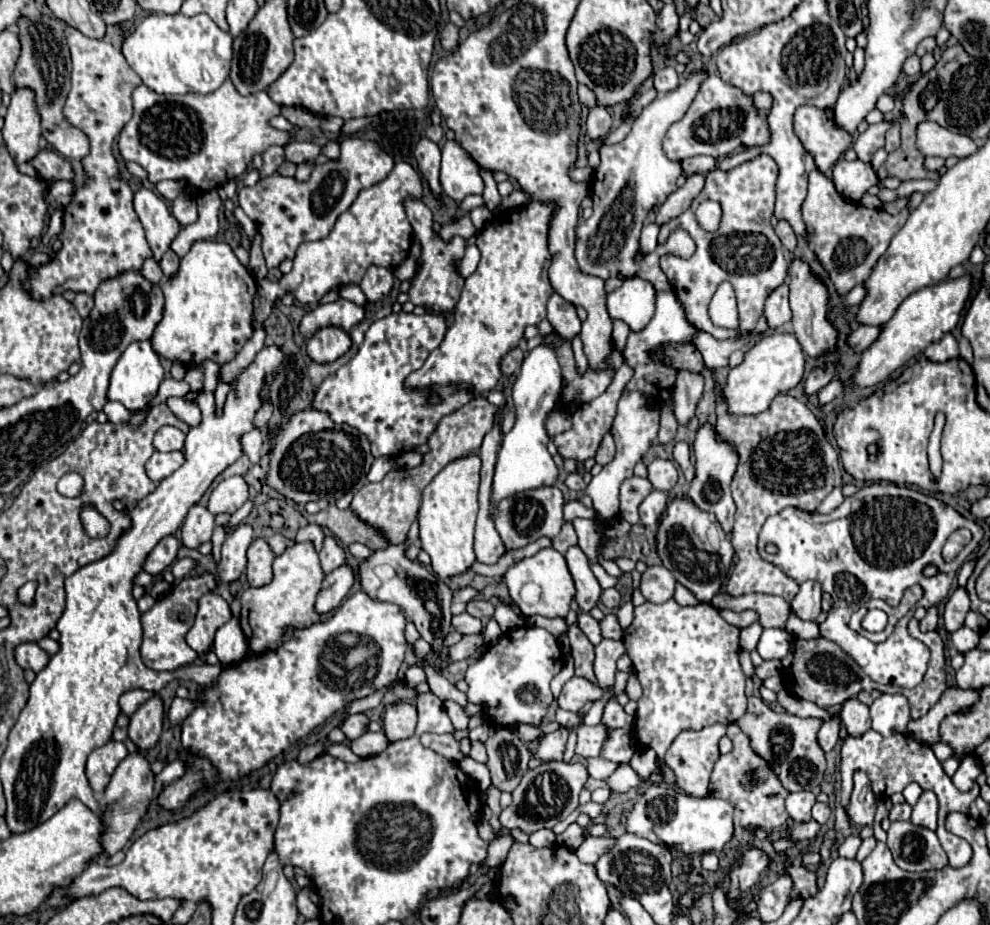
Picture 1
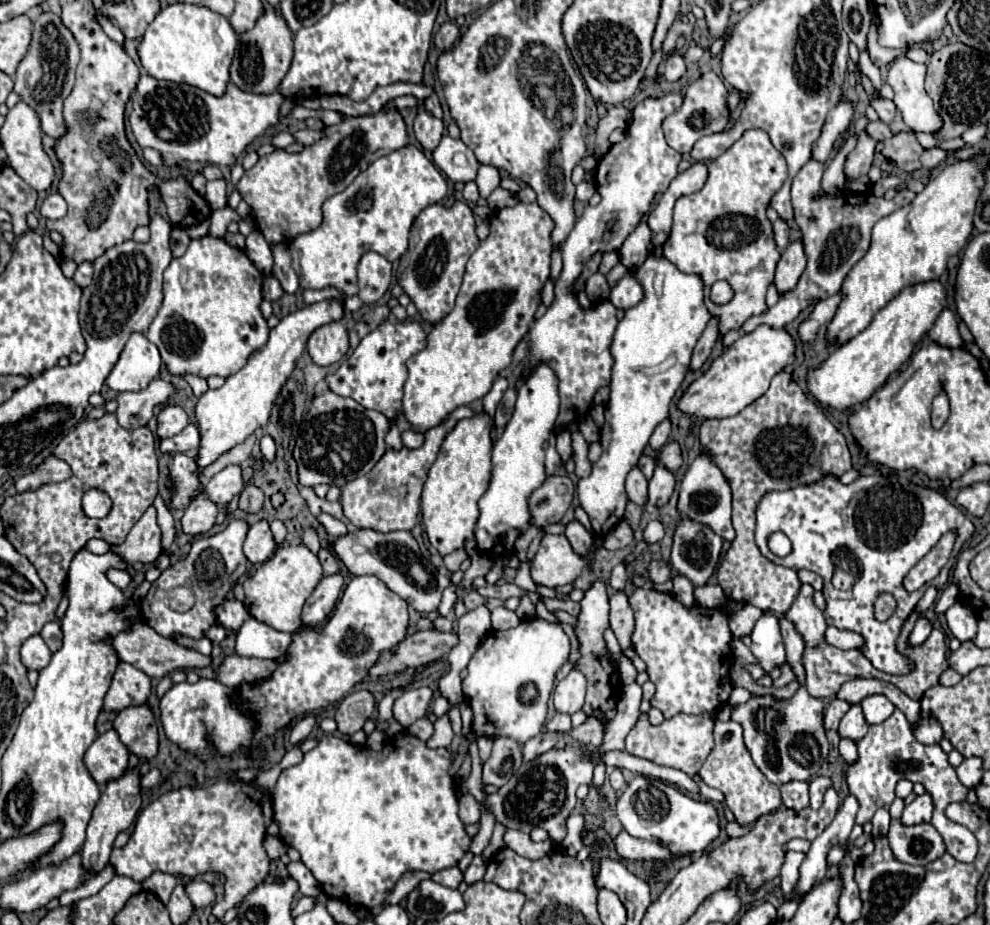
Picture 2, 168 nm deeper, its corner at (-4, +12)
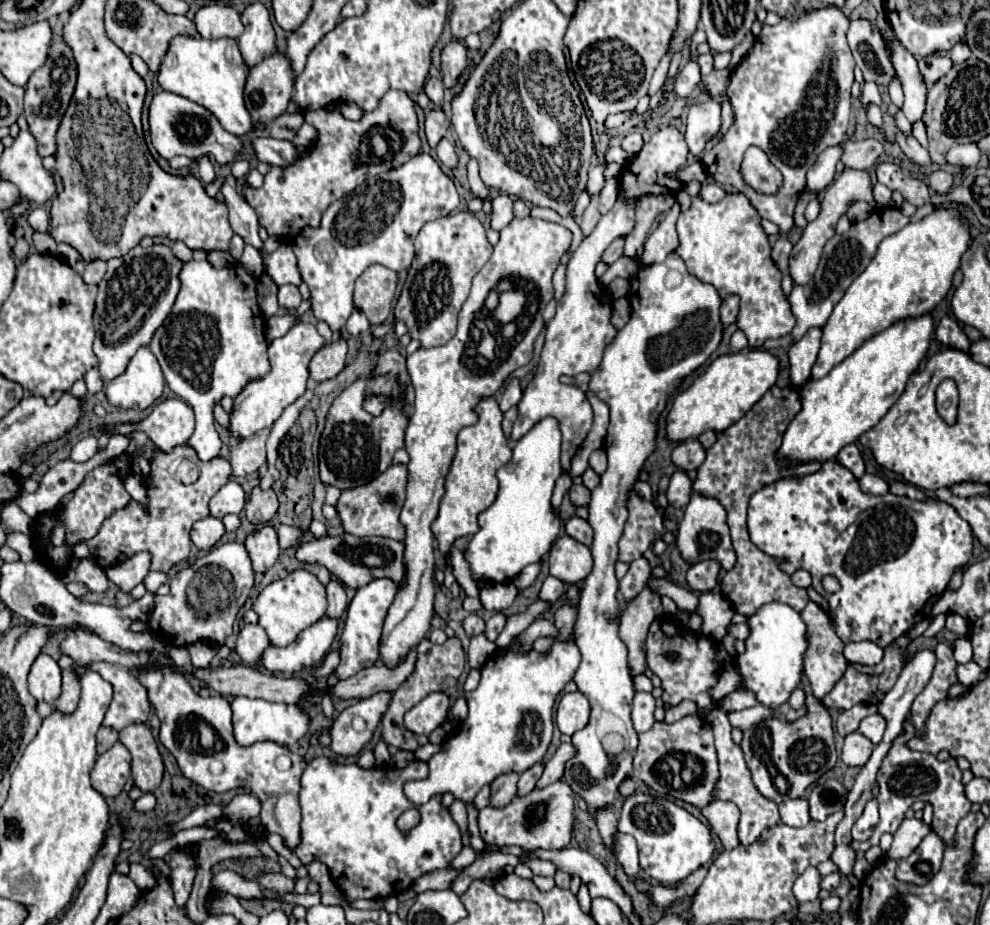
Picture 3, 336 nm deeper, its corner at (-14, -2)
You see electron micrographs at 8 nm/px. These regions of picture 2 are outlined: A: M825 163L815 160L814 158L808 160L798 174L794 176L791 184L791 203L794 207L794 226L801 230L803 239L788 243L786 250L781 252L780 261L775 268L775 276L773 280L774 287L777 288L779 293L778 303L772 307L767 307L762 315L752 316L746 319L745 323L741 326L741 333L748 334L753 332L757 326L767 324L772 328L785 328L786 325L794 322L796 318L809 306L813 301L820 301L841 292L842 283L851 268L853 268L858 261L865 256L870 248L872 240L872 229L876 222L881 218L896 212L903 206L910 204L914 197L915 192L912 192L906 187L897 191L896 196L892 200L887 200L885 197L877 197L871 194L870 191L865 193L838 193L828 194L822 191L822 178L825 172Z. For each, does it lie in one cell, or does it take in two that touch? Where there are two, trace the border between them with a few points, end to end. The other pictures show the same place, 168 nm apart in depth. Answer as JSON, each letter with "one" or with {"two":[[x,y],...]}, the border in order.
{"A":{"two":[[801,241],[806,257],[805,267],[796,285],[779,295]]}}

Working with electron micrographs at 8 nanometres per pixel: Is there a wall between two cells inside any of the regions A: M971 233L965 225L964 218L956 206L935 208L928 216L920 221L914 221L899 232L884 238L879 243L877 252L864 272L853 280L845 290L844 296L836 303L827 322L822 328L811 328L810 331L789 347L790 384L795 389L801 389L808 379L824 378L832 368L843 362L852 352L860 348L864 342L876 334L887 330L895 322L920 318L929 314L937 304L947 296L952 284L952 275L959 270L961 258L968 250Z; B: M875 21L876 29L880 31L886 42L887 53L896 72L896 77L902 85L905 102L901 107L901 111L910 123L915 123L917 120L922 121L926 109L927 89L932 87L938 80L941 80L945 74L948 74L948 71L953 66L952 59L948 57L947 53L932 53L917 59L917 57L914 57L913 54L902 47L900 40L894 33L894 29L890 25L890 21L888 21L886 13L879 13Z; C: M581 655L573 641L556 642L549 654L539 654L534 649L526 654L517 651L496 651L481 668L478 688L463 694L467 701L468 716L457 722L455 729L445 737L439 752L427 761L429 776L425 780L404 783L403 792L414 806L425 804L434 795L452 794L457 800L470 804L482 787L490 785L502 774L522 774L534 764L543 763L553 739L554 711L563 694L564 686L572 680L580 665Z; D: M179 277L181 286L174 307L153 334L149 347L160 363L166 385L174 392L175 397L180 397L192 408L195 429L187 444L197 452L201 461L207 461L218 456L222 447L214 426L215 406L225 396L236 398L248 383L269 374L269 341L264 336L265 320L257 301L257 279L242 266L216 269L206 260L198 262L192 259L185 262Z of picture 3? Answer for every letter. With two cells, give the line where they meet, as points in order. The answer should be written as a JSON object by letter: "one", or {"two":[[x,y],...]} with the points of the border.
{"A":{"two":[[821,329],[819,348],[811,366],[811,378]]},"B":{"two":[[917,59],[919,74],[927,88]]},"C":"one","D":"one"}

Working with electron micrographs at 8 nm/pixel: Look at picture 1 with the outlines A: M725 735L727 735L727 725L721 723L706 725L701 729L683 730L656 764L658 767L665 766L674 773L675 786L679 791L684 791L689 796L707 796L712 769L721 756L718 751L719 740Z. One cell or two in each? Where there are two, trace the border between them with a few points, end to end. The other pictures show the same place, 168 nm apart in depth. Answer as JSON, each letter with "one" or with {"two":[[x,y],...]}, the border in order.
{"A":"one"}

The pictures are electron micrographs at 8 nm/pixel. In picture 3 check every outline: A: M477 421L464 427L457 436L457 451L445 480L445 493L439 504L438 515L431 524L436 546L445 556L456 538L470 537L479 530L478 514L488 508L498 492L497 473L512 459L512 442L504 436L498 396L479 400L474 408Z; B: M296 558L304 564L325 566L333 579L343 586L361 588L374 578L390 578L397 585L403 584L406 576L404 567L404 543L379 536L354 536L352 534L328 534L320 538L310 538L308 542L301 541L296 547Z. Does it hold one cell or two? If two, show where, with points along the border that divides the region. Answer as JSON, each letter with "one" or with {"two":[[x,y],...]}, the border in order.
{"A":"one","B":"one"}

